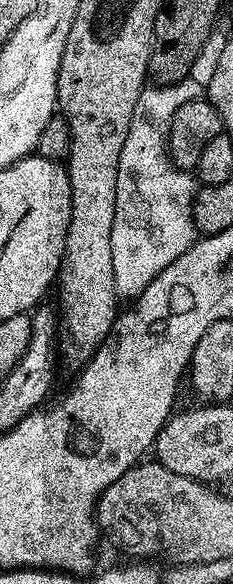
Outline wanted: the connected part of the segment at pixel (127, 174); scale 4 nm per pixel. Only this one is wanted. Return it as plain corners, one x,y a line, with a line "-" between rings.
187,78
178,84
165,86
147,86
142,89
140,98
136,102
136,110
132,110
132,122
128,130
128,138
124,142
124,150
120,154
118,163
118,181
116,182
116,218
112,222
112,270
114,271
114,285
119,297
137,298
184,250
194,245
196,229
194,226
194,198
196,195
196,180
187,169
178,168
170,161
170,154
166,151
166,143
170,137
172,118
180,106
189,100
197,100
203,95
204,88
197,84
194,78

